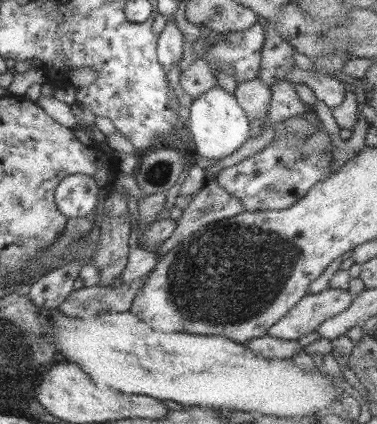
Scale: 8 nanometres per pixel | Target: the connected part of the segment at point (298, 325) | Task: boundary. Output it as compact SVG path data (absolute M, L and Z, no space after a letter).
M328 288L306 294L265 334L280 340L298 341L306 334L314 333L324 320L340 315L350 306L352 299L354 296L342 289Z

